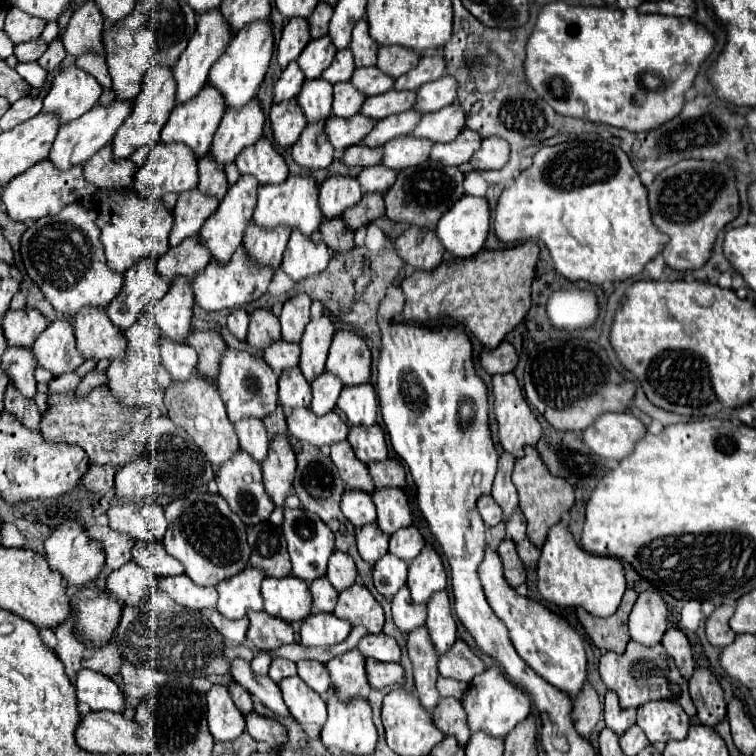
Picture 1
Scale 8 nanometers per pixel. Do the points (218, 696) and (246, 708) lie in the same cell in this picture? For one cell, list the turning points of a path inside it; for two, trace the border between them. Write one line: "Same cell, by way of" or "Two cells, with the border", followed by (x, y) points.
Two cells, with the border (228, 686), (230, 696), (232, 697), (234, 704), (238, 707), (238, 710), (240, 710), (240, 712), (245, 717)

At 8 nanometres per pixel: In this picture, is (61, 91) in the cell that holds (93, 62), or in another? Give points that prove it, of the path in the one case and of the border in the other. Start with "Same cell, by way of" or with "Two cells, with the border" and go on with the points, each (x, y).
Two cells, with the border (75, 63), (82, 70), (95, 75), (103, 89)

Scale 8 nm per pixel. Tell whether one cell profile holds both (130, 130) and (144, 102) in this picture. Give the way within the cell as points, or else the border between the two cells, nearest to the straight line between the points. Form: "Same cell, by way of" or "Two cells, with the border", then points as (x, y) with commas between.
Same cell, by way of (137, 138), (138, 129)

